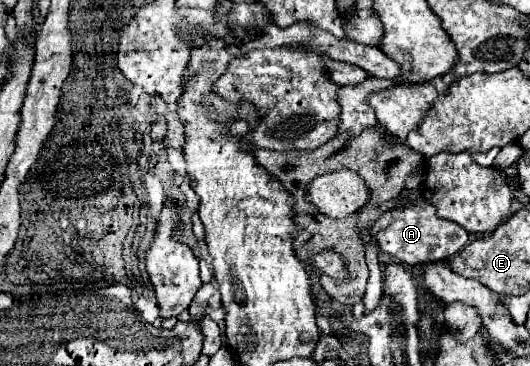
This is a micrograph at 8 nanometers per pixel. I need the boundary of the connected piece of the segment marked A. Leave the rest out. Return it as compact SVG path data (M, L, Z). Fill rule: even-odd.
M417 198L409 204L403 204L403 210L393 212L391 224L377 232L379 248L385 254L397 258L399 262L407 262L411 266L449 258L455 252L459 252L467 244L467 240L469 240L469 234L465 228L461 228L459 224L453 224L451 220L439 218L435 212L435 206L423 198Z

